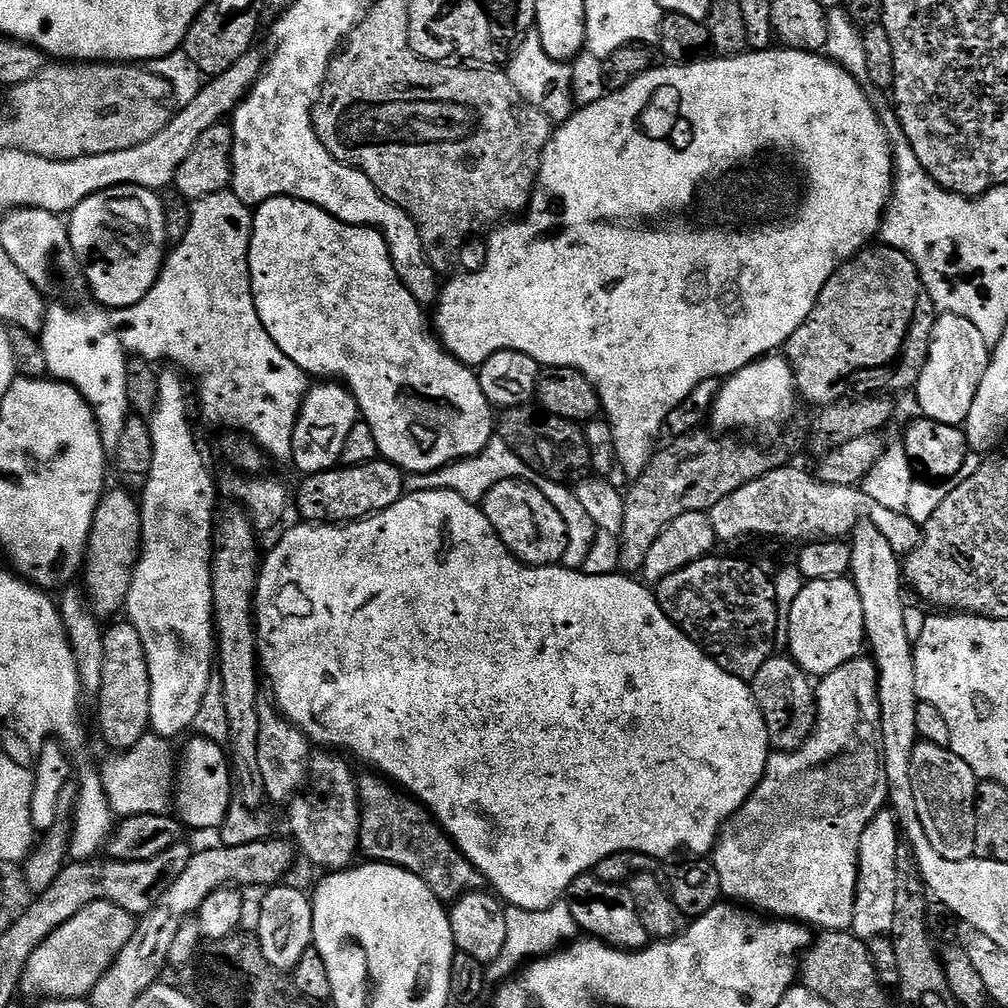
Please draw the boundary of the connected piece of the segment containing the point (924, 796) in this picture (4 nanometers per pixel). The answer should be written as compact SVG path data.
M920 742L917 743L914 752L910 754L910 782L914 786L914 802L918 805L918 818L922 822L922 830L926 830L926 838L930 838L930 846L934 846L934 850L938 850L938 854L942 854L942 858L950 858L950 862L973 859L976 854L974 830L976 829L976 785L978 783L974 770L970 770L970 766L966 766L966 762L962 762L962 758L958 758L958 754L954 754L951 748Z

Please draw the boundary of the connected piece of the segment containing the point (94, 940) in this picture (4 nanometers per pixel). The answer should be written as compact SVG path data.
M90 902L90 906L78 910L78 914L70 918L70 922L58 926L58 930L54 930L54 934L50 934L50 938L46 938L46 942L42 942L42 946L38 946L34 954L30 954L30 962L25 966L24 976L20 979L20 992L28 996L40 995L40 998L50 1000L91 997L94 986L104 977L106 970L110 970L118 954L122 954L126 942L130 942L130 938L136 933L137 923L137 917L122 910L122 906L114 906L114 902Z

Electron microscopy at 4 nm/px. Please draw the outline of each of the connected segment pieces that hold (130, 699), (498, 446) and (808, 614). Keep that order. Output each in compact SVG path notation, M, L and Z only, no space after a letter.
M127 622L113 623L112 629L105 631L105 661L102 663L102 684L98 693L100 701L96 704L96 720L100 723L100 736L112 747L112 750L133 748L150 728L150 670L146 666L146 650L138 630Z
M493 438L476 456L456 460L453 464L447 464L445 468L409 475L406 480L406 488L408 492L450 490L454 494L462 494L462 498L480 502L495 484L503 480L526 480L538 490L542 490L542 494L546 494L546 498L550 498L554 510L558 510L558 514L562 514L562 522L566 522L568 531L568 545L562 561L563 567L573 570L583 569L586 554L590 554L590 546L594 546L594 538L598 531L594 518L590 518L590 514L586 514L585 507L582 506L582 502L578 502L575 491L571 487L564 488L568 486L561 481L547 480L544 476L539 476L530 466L526 466L526 462L522 462L522 458L518 458L518 454L514 454L514 450L510 450L510 446L506 446L504 440Z
M839 576L833 580L809 580L805 588L792 600L792 609L786 612L786 632L788 628L787 655L802 671L812 678L829 676L838 666L856 659L861 655L866 644L864 615L862 614L862 598L858 594L856 584L851 578Z

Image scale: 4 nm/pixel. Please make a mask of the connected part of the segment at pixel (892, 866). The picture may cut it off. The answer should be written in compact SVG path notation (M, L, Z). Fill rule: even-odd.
M881 810L862 830L862 838L858 842L858 882L854 898L854 918L850 929L853 936L865 942L888 936L894 926L894 901L896 901L896 880L898 879L898 850L902 846L902 833L896 819L896 813L891 810Z

